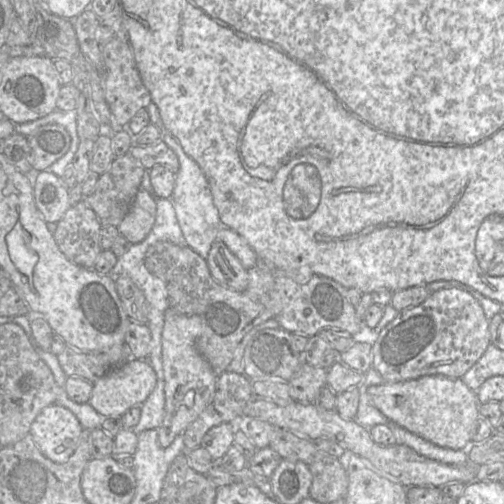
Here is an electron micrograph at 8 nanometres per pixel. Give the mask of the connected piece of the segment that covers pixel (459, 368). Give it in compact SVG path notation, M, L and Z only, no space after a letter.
M443 288L420 305L407 308L379 333L372 345L372 367L387 383L443 375L461 378L491 343L489 322L481 304L459 288Z

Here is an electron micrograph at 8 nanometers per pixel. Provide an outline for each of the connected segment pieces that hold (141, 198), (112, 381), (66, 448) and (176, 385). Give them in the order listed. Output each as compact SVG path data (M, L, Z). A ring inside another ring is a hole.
M140 188L129 212L117 226L120 234L132 244L142 242L152 230L156 212L155 200L145 189Z
M130 358L122 365L114 367L93 383L89 404L104 416L121 415L135 404L143 404L157 382L156 373L147 359Z
M58 403L42 409L30 427L30 436L41 453L62 464L76 450L83 427L77 417Z
M172 308L165 311L162 332L162 363L165 379L165 417L158 430L158 443L168 447L212 402L218 376L208 361L198 352L196 339L201 334L203 320L199 315L179 314Z

